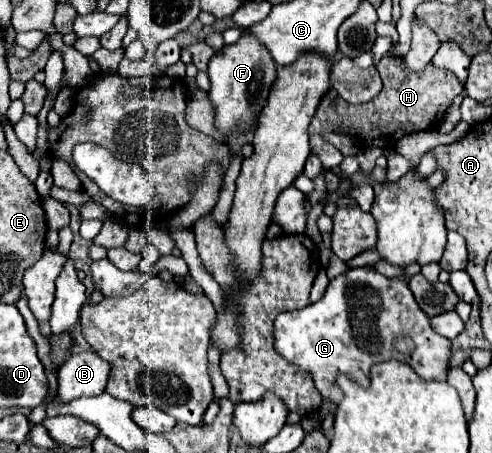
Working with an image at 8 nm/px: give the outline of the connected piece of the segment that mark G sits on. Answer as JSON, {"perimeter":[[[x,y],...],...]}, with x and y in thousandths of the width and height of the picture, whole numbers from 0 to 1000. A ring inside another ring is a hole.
{"perimeter":[[[738,587],[738,592],[717,592],[705,596],[701,605],[677,614],[665,631],[661,653],[640,667],[628,671],[624,680],[612,684],[596,684],[596,689],[575,689],[559,702],[555,715],[555,746],[559,746],[559,773],[591,804],[608,808],[612,817],[628,821],[644,861],[652,865],[657,879],[673,879],[677,887],[693,883],[693,865],[681,848],[681,830],[685,826],[709,826],[722,830],[722,839],[730,839],[730,848],[746,852],[750,843],[750,812],[766,799],[783,799],[783,795],[815,795],[827,799],[860,839],[904,839],[909,821],[913,821],[913,786],[917,786],[917,751],[892,742],[876,715],[872,715],[872,698],[848,675],[831,627],[819,614],[783,614],[778,605],[770,605],[762,592],[754,587]],[[807,746],[831,746],[839,751],[843,768],[831,781],[819,781],[803,768],[803,751]]]}

